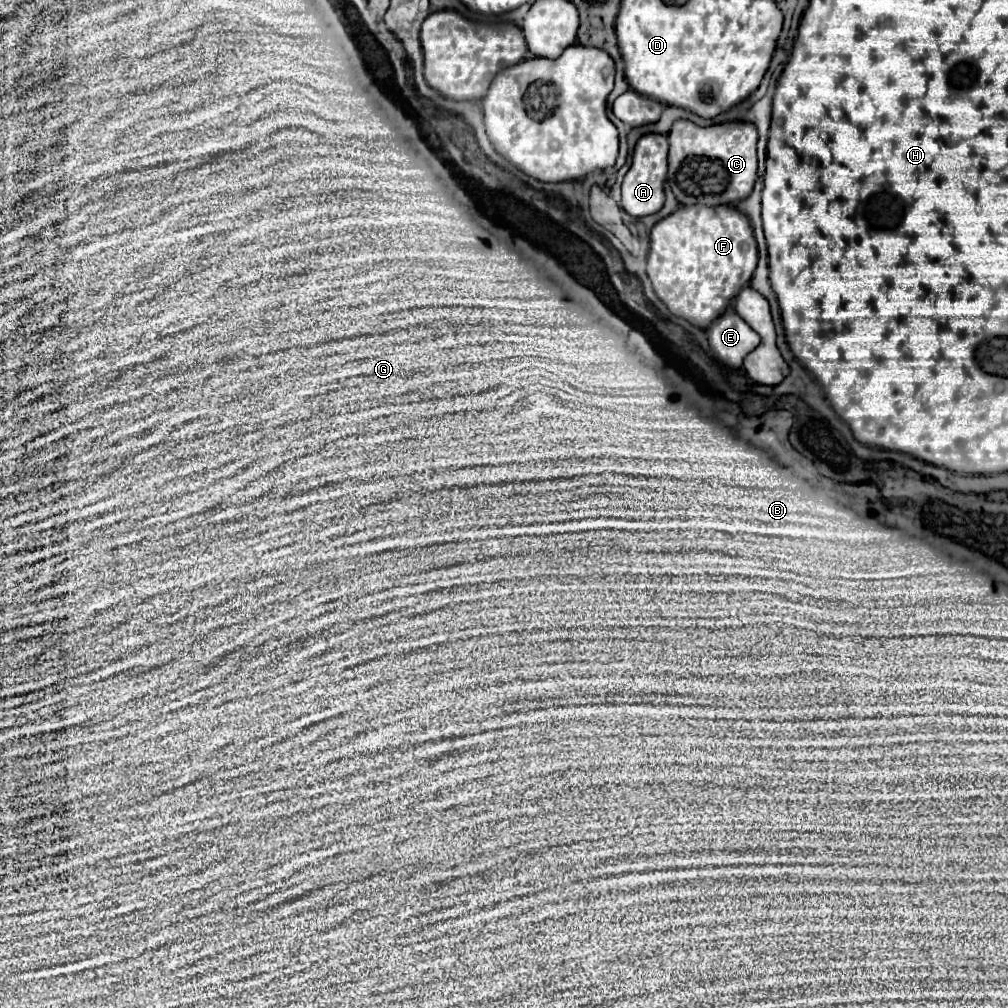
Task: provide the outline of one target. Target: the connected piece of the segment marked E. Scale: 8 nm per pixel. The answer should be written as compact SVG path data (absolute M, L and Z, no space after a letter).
M732 307L726 309L726 313L718 317L706 333L716 359L734 369L742 367L744 357L760 343L758 333Z

